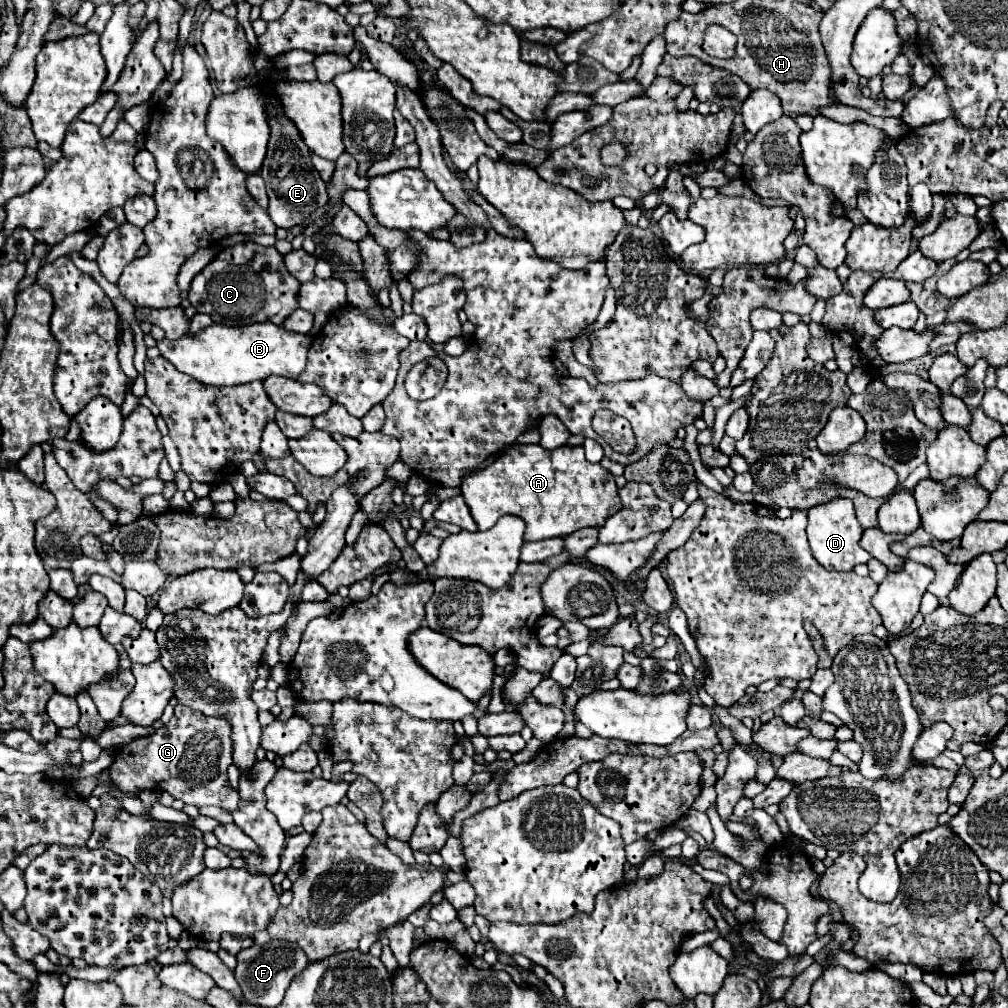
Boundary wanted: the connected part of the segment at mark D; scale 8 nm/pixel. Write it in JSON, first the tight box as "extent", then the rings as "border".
{"extent":[808,498,872,572],"border":[[[846,498],[842,500],[832,500],[820,506],[814,506],[808,510],[808,542],[812,556],[820,566],[826,570],[836,570],[836,572],[850,572],[858,564],[866,564],[872,556],[860,548],[860,538],[862,538],[862,526],[856,518],[852,502]]]}

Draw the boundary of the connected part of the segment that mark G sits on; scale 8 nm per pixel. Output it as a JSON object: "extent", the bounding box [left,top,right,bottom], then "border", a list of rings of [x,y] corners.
{"extent":[110,706,238,812],"border":[[[176,706],[174,716],[152,736],[138,738],[116,750],[110,766],[110,776],[124,794],[138,796],[142,790],[170,792],[176,800],[194,806],[220,806],[234,812],[238,806],[238,792],[230,786],[226,770],[232,764],[230,726],[224,718],[208,718],[194,714],[186,706]]]}

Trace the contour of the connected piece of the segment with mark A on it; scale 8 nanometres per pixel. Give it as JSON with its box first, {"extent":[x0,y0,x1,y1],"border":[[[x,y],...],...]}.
{"extent":[462,444,620,540],"border":[[[522,444],[510,448],[502,458],[482,472],[468,474],[462,482],[462,496],[470,508],[478,530],[490,530],[500,516],[514,514],[528,526],[524,540],[564,538],[576,530],[596,526],[620,510],[614,476],[600,464],[584,458],[584,448],[544,450],[540,444]]]}

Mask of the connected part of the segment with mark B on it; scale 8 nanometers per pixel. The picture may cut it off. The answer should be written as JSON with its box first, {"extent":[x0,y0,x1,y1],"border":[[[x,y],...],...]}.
{"extent":[156,322,310,386],"border":[[[264,322],[248,326],[210,324],[196,336],[184,334],[178,340],[164,338],[156,346],[166,360],[170,360],[180,372],[192,376],[198,382],[212,386],[238,386],[254,380],[266,380],[272,374],[296,378],[306,366],[306,352],[310,342],[310,336],[292,334],[282,326]]]}

